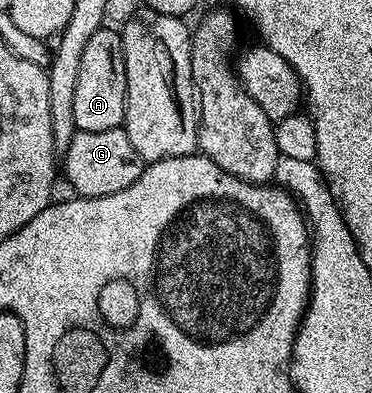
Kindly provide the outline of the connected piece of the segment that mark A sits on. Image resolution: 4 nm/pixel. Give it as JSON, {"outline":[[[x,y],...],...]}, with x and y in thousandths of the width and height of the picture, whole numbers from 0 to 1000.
{"outline":[[[269,71],[239,92],[228,127],[218,132],[218,183],[207,183],[207,234],[196,234],[196,305],[204,331],[282,336],[315,331],[331,318],[341,272],[341,196],[331,92],[317,74]]]}

